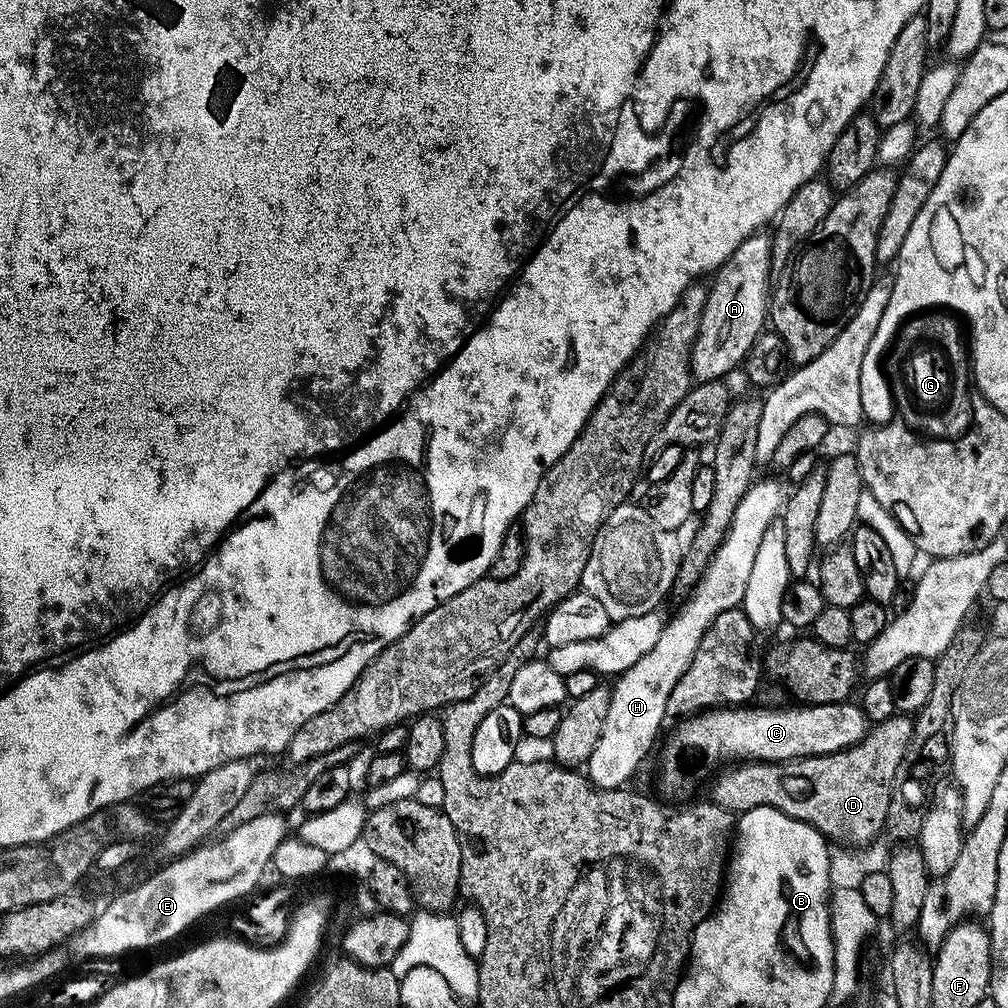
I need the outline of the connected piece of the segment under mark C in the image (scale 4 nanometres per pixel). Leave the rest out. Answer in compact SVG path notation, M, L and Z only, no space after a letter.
M845 702L843 704L808 704L807 706L798 706L802 708L752 708L753 706L729 706L727 708L713 708L707 712L701 712L679 721L680 724L668 736L668 741L664 744L664 749L660 752L660 784L668 792L680 792L688 784L688 772L684 769L684 764L680 761L680 756L705 756L710 763L716 764L719 760L728 760L724 762L751 762L753 760L794 760L801 756L821 756L837 752L843 748L849 748L858 743L864 737L865 732L870 727L870 721L864 717L864 711L860 709L859 703Z

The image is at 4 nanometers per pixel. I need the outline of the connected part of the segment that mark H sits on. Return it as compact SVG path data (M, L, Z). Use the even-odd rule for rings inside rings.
M760 478L751 484L738 504L738 510L734 512L728 533L712 555L708 569L691 589L688 597L692 597L673 620L671 617L665 623L653 648L647 654L642 654L642 658L638 658L630 670L615 677L611 687L610 710L606 710L606 722L602 722L602 735L586 765L586 775L595 787L601 790L625 787L628 779L639 770L640 763L647 756L668 716L666 698L670 698L678 678L686 674L686 666L690 666L694 659L694 650L698 650L702 634L710 630L710 622L714 622L718 614L743 605L746 581L750 578L750 570L754 570L754 557L758 554L758 545L762 543L762 534L766 534L766 530L777 523L785 499L786 492L780 489L776 480Z

